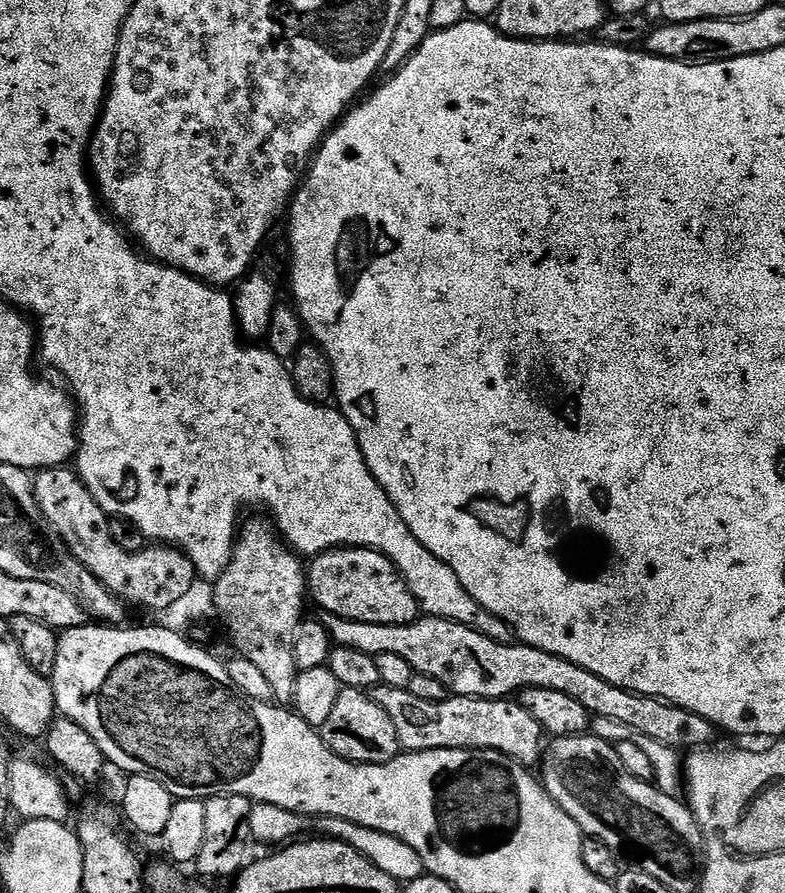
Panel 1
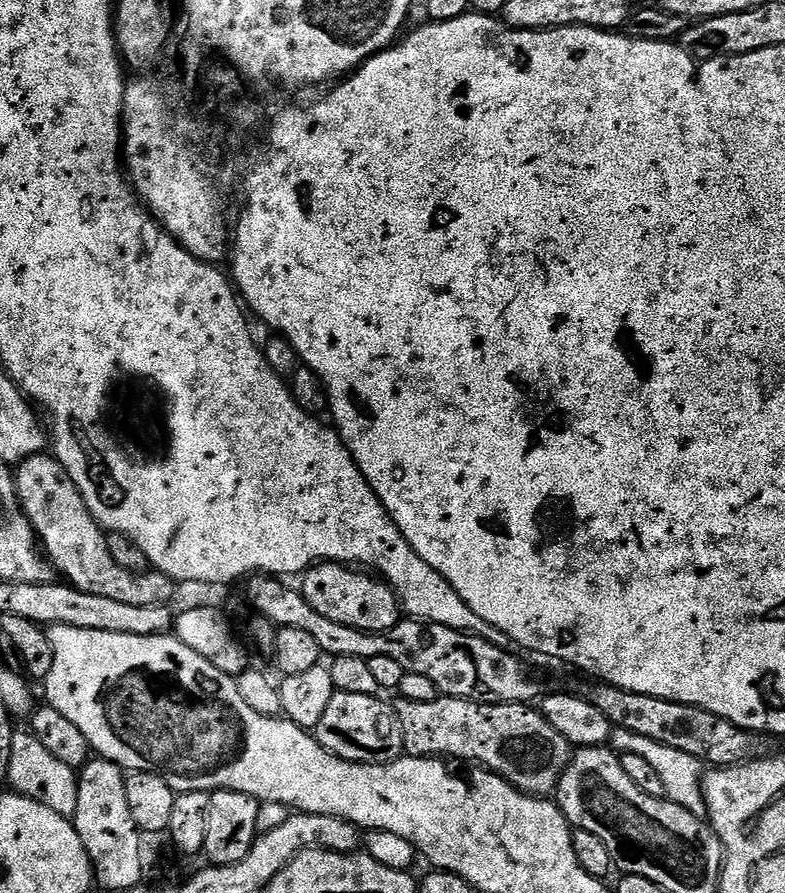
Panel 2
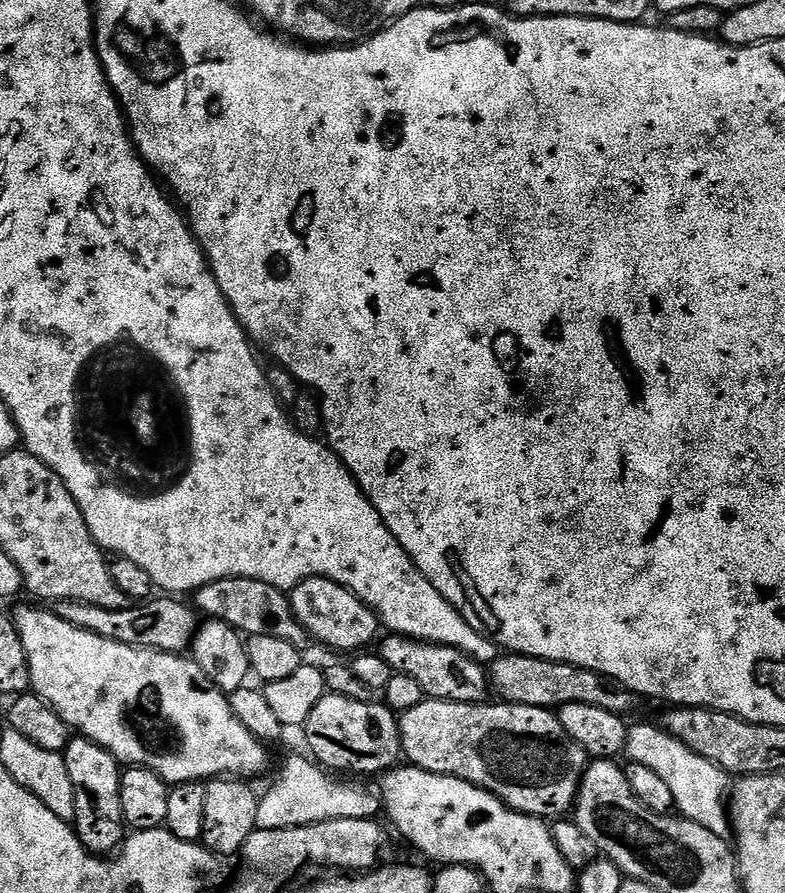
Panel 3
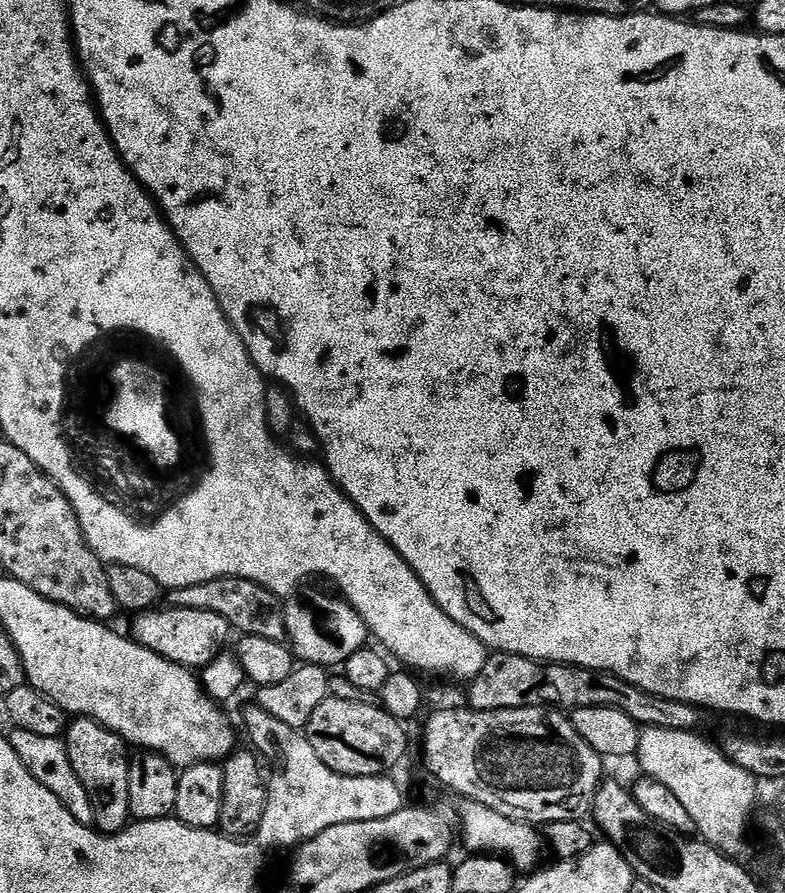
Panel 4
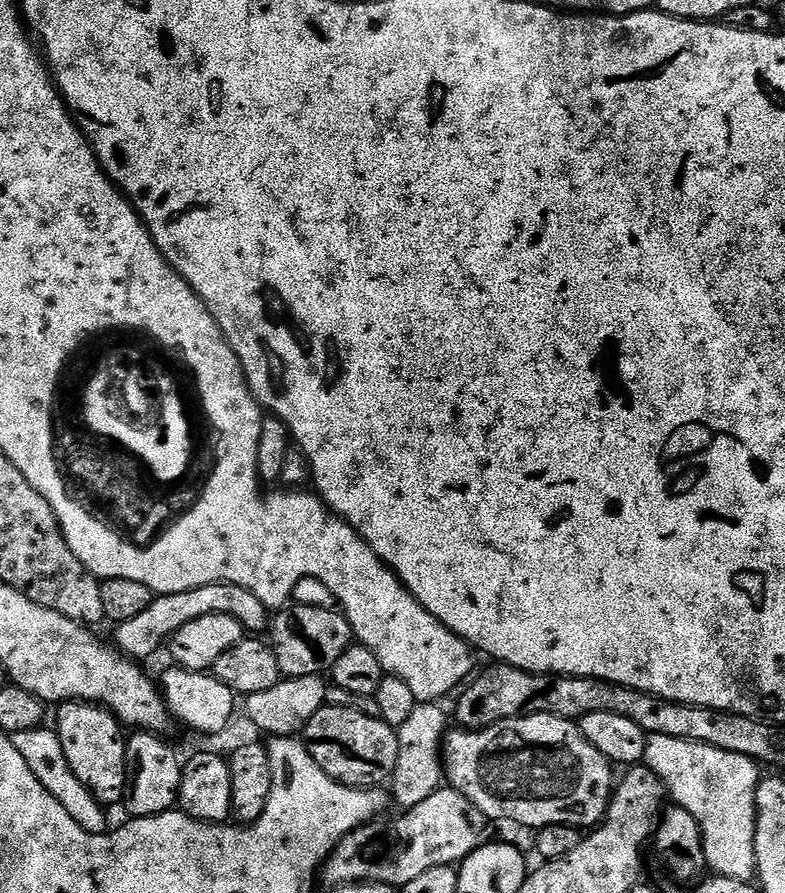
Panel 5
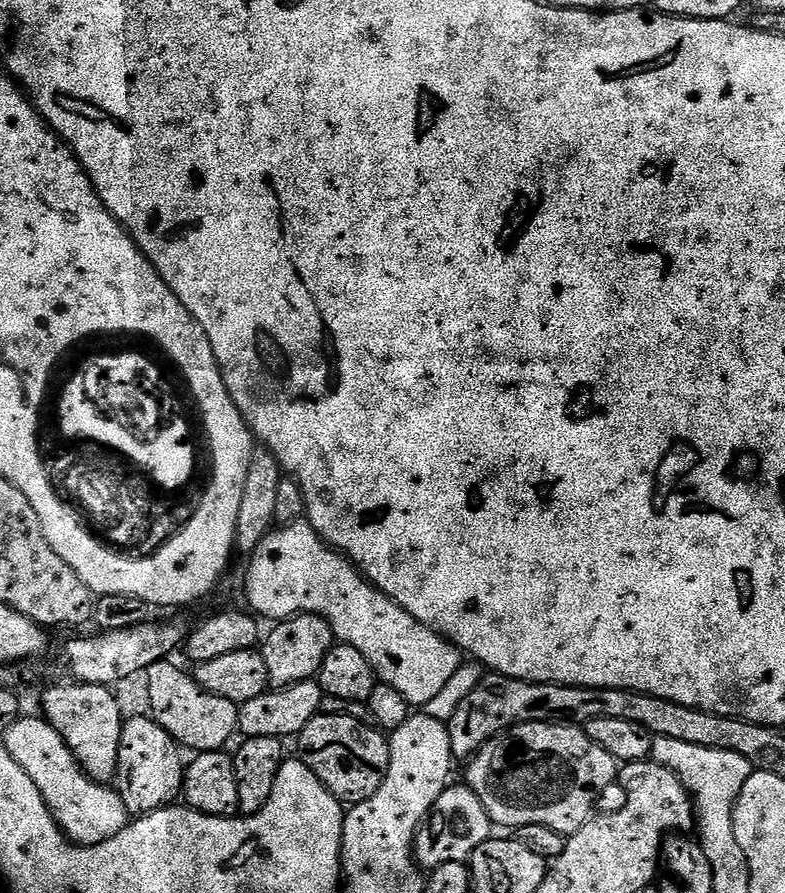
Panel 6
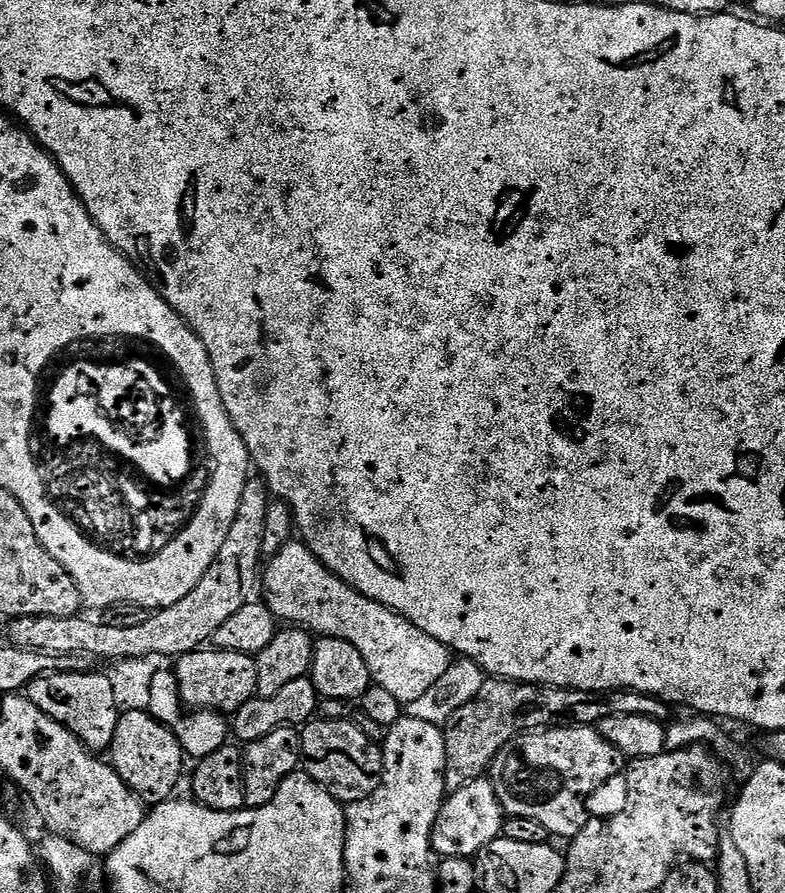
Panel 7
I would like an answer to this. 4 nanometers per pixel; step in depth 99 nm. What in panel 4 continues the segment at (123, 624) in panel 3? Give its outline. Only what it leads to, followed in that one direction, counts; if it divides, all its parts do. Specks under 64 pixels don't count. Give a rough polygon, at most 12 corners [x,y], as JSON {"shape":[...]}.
{"shape":[[153,606],[131,639],[184,668],[225,651],[230,625],[210,610]]}

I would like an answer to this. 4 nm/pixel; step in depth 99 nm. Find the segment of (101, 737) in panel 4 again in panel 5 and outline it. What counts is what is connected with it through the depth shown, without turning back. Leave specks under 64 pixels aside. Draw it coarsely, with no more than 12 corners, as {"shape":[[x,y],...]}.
{"shape":[[59,705],[70,770],[105,806],[126,790],[126,732],[106,708]]}

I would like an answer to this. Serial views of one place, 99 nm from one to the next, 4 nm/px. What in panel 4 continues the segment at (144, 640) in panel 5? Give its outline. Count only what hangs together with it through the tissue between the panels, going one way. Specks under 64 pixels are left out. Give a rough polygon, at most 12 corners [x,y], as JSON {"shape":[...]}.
{"shape":[[227,576],[167,593],[222,614],[237,633],[280,640],[282,600]]}

